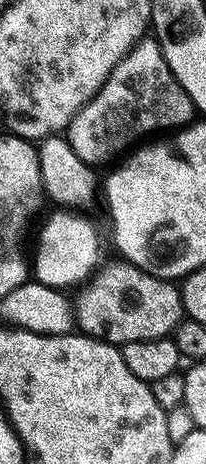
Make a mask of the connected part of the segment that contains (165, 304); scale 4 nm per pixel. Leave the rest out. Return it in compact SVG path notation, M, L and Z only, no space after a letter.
M122 259L102 271L78 290L74 311L80 334L95 337L120 347L142 341L162 341L170 338L175 328L185 320L182 288L174 281L162 281Z

